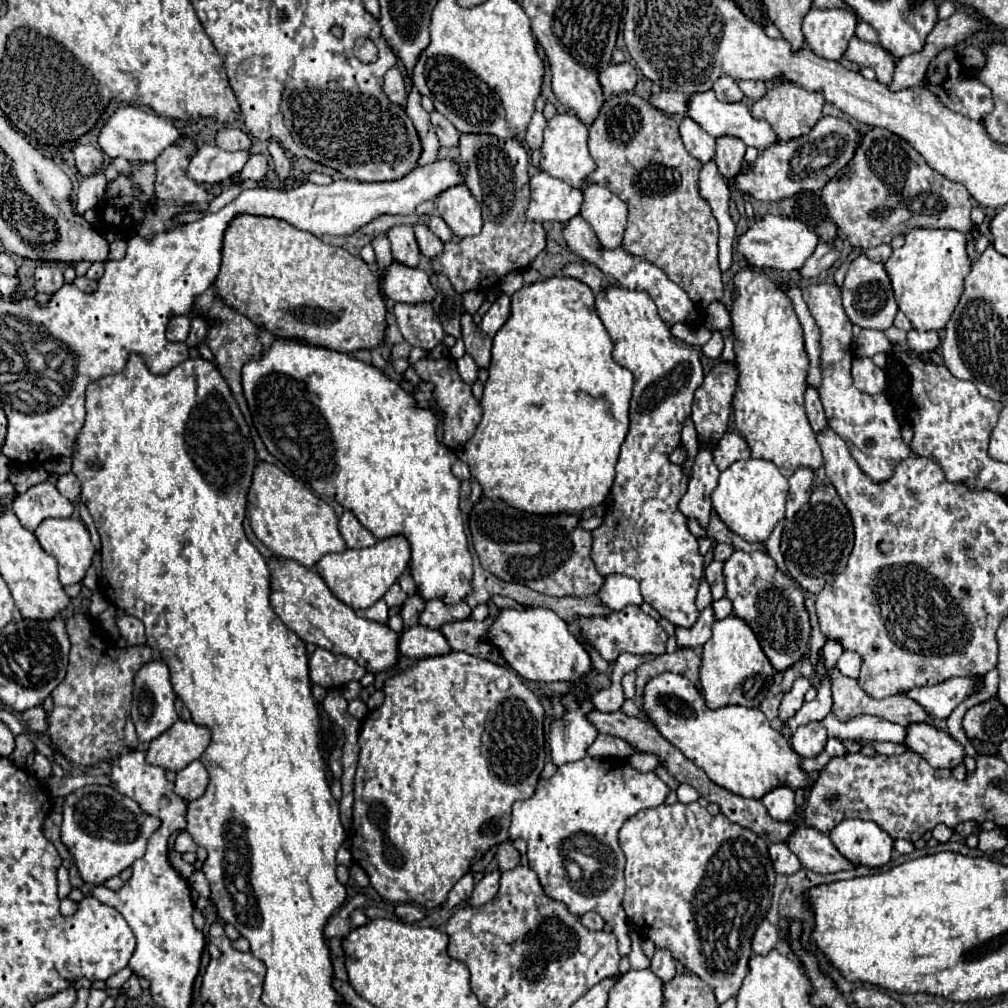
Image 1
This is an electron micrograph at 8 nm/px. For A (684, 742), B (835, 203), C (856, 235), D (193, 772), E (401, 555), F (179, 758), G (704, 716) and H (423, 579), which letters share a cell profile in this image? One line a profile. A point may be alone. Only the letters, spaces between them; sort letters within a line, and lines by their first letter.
A G
B C
D
E
F
H

